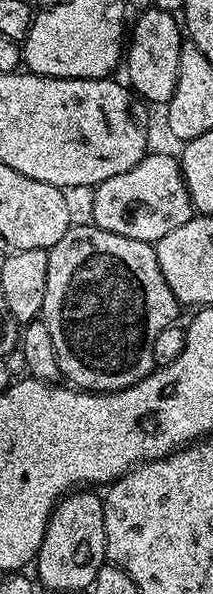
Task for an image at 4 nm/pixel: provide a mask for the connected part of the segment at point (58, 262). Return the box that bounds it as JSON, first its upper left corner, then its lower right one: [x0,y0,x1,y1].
[40,222,179,392]

